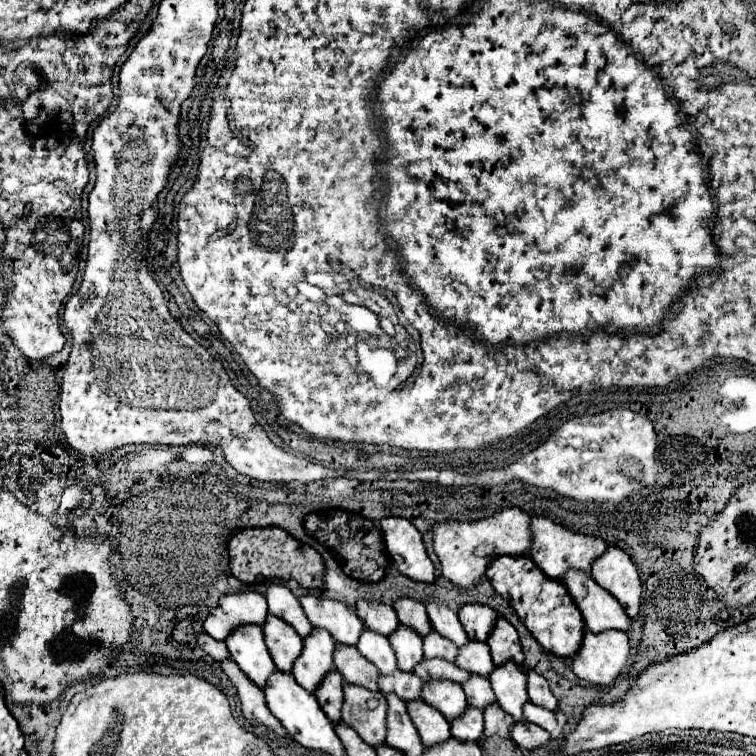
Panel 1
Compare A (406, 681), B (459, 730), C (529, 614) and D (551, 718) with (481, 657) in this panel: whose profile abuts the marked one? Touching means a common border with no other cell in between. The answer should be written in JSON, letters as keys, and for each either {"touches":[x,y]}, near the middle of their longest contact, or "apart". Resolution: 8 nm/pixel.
{"A":"apart","B":"apart","C":"apart","D":"apart"}

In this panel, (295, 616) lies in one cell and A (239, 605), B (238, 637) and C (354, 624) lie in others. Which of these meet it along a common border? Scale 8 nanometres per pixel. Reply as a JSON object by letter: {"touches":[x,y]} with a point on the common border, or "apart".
{"A":{"touches":[267,603]},"B":"apart","C":{"touches":[304,613]}}

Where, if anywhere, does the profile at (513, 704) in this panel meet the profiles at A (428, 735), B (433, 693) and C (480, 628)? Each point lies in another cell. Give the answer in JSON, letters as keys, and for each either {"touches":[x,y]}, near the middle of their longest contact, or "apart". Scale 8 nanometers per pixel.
{"A":"apart","B":"apart","C":"apart"}

